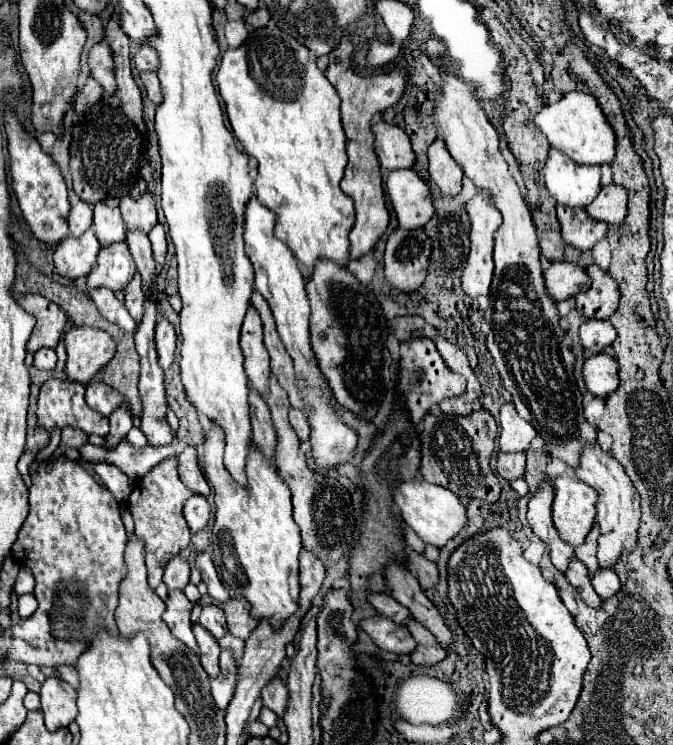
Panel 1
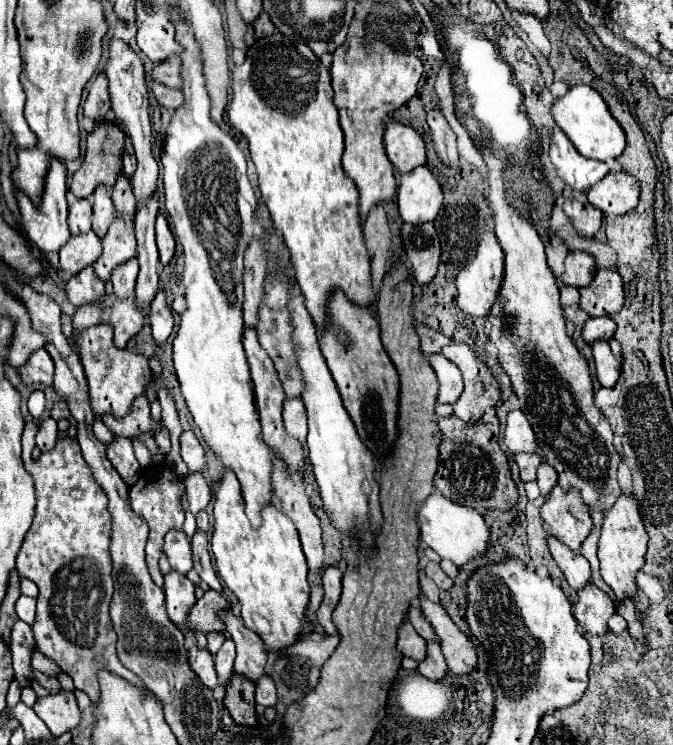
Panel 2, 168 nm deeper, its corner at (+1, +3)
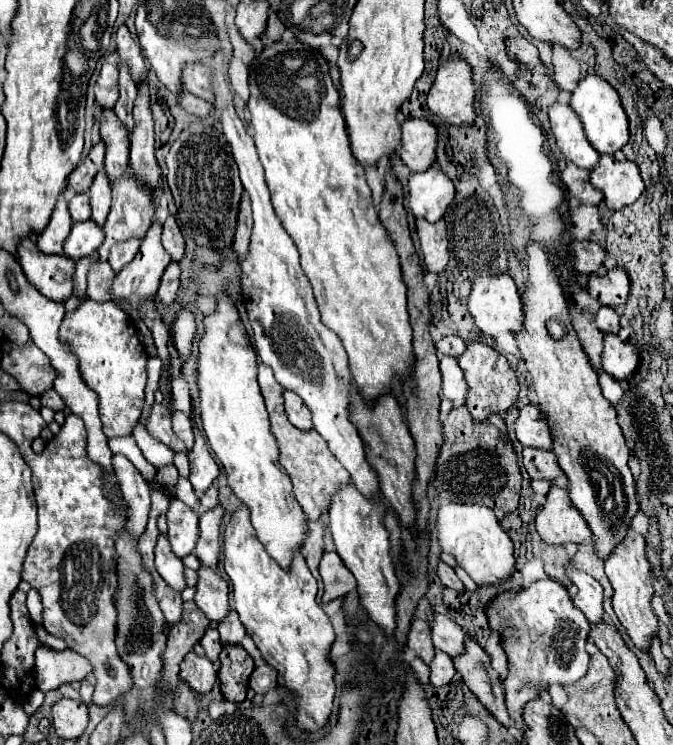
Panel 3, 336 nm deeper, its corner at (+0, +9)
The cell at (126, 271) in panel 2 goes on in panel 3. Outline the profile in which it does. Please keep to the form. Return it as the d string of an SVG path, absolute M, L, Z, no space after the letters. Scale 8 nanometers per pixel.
M137 238L115 244L115 246L111 248L111 254L109 254L109 264L111 264L111 268L113 268L115 272L121 272L121 268L123 268L125 264L129 264L129 262L135 258L135 254L139 252L139 244L141 244L141 240L137 240Z

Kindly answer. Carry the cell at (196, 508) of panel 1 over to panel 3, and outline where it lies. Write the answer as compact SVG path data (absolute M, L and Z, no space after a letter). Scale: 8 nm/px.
M193 424L193 430L195 430L195 446L189 452L189 464L191 464L191 478L189 480L197 492L205 492L211 486L211 482L219 476L219 466L213 460L197 424Z

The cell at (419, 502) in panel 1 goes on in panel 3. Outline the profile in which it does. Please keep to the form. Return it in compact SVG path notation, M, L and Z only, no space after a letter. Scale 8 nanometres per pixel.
M443 504L437 514L437 532L443 552L453 554L457 564L475 580L477 586L497 586L513 576L513 540L501 528L491 508L483 504Z

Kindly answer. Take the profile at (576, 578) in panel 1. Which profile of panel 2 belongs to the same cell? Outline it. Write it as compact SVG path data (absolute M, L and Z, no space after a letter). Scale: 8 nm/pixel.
M588 582L578 590L578 602L574 606L574 616L578 624L590 634L604 634L608 630L606 622L616 612L614 602L606 592Z

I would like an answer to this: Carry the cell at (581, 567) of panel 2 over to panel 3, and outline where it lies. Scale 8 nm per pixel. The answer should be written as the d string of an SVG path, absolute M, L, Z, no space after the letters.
M569 564L567 574L571 576L573 584L579 588L577 596L573 598L573 604L587 616L587 620L595 626L605 622L603 612L603 588L597 580L593 580L589 574L577 570L573 564Z

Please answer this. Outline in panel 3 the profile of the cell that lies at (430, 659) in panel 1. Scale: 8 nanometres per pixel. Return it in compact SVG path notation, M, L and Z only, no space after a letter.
M435 650L435 658L429 664L431 668L431 684L433 686L447 686L451 684L453 676L455 676L455 668L453 668L453 660L449 654Z

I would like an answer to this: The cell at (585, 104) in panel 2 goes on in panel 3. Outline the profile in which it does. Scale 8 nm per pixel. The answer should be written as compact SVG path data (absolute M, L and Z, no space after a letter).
M587 76L571 94L571 108L581 116L587 140L599 154L615 154L629 140L629 122L617 90L601 76Z

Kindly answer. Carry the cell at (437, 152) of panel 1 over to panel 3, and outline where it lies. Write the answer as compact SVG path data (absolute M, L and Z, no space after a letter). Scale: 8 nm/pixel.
M449 56L437 70L435 82L427 94L427 106L433 114L455 126L471 126L475 122L473 104L473 68L463 58Z

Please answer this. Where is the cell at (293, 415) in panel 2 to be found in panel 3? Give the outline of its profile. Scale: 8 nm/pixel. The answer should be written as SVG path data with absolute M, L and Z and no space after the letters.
M285 390L285 410L287 410L287 416L291 420L293 426L301 428L301 430L311 430L313 424L311 424L311 412L309 408L303 404L303 400L291 392L291 390Z

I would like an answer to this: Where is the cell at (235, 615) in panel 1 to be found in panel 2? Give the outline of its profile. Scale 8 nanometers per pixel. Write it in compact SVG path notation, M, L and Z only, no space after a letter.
M214 590L204 592L204 596L200 600L196 600L196 604L192 606L192 610L188 614L188 630L190 632L194 632L194 630L224 632L226 626L220 620L222 612L230 612L230 602Z

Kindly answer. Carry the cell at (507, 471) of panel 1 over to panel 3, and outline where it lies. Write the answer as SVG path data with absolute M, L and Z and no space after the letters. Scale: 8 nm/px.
M523 448L523 466L533 480L553 482L555 478L563 476L563 472L557 464L557 456L551 450Z

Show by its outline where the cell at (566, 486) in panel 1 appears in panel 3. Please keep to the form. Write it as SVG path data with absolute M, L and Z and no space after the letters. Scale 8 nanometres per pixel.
M551 486L545 506L537 514L537 532L545 544L565 546L569 542L583 544L593 538L577 508L573 508L567 490Z

